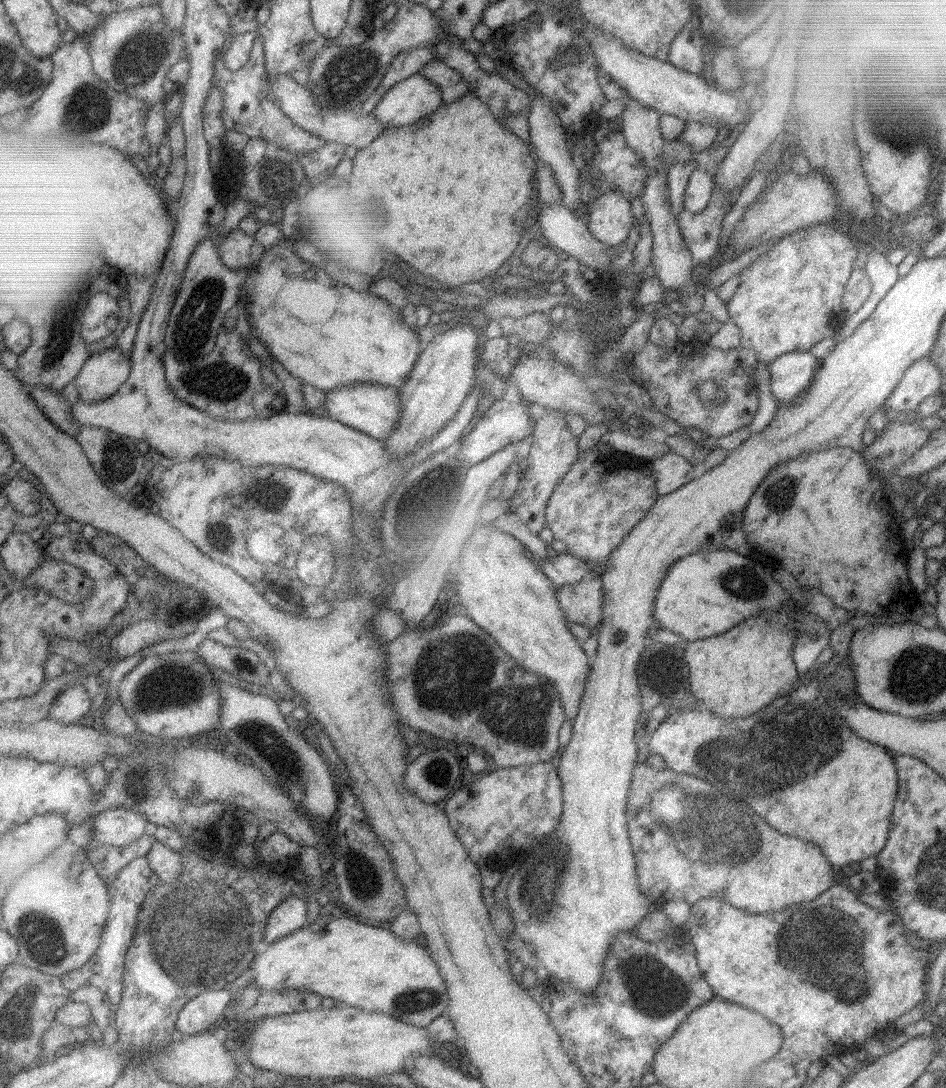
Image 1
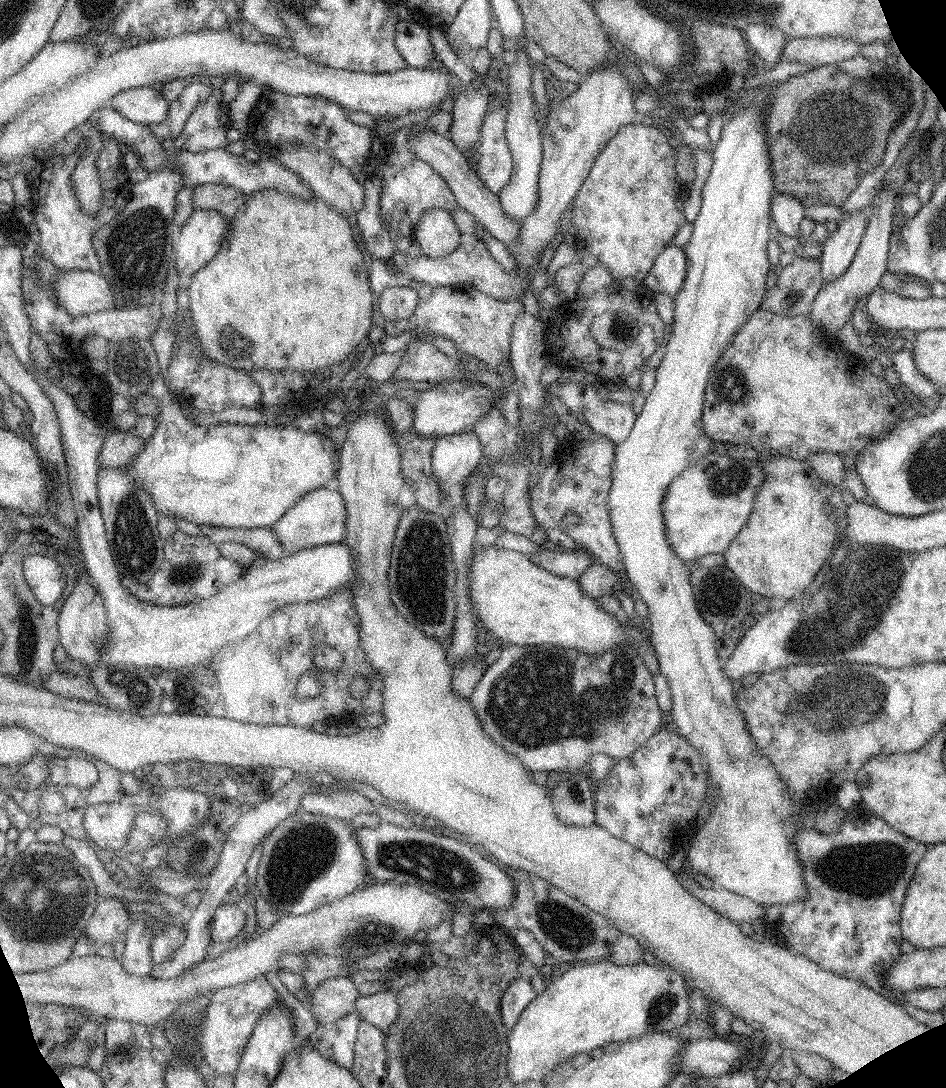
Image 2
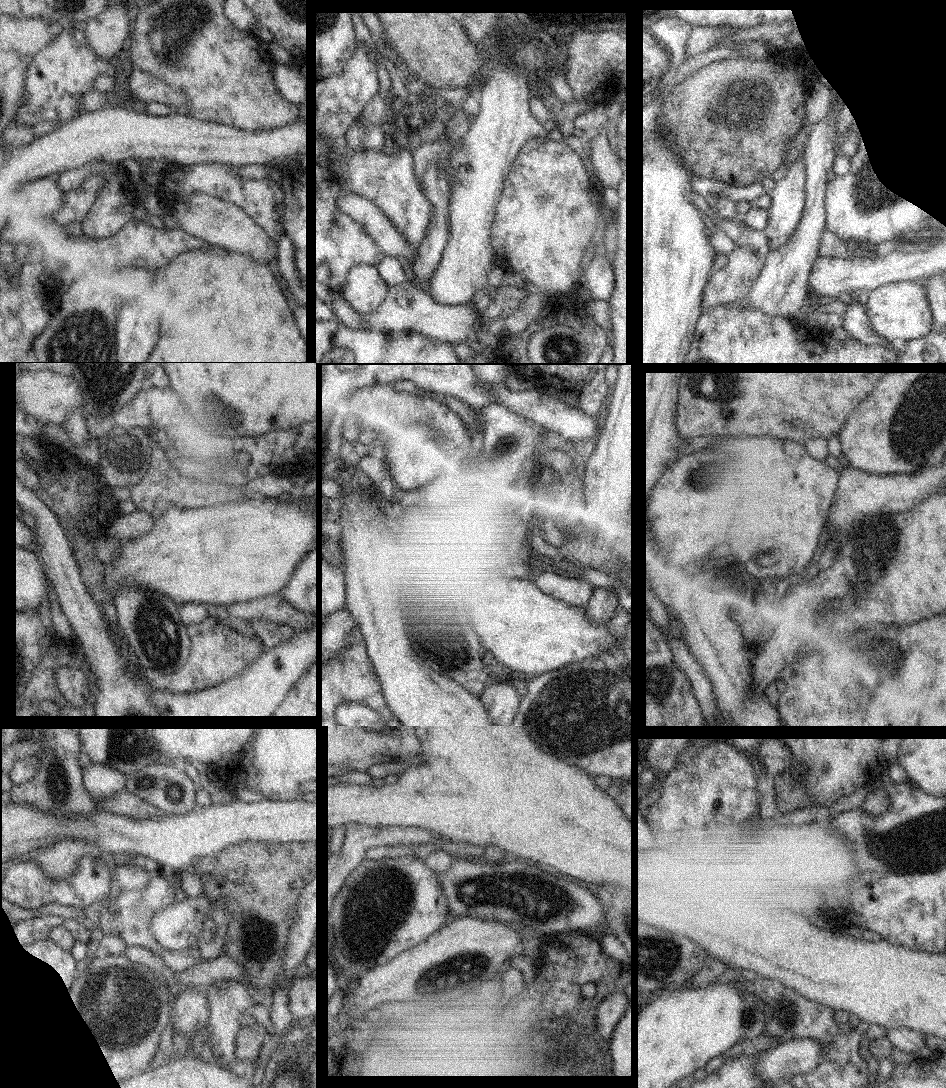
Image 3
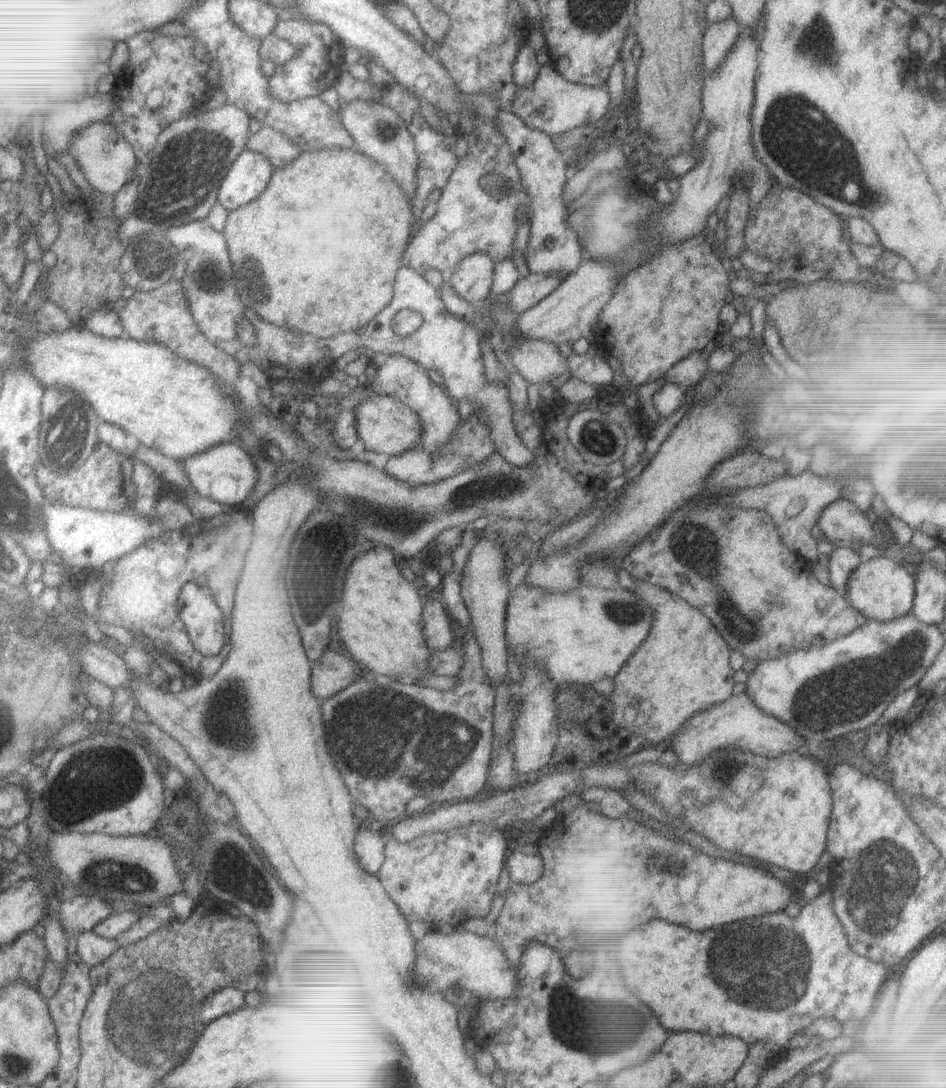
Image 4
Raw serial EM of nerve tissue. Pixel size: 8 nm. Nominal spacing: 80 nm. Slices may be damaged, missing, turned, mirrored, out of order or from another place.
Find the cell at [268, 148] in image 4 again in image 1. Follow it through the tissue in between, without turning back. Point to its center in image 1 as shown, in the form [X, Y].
[452, 85]

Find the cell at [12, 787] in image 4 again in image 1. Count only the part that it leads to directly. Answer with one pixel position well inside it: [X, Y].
[72, 704]

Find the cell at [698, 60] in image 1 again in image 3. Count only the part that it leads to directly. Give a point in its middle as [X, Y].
[288, 79]

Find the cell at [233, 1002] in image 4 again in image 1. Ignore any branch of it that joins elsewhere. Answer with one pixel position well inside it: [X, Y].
[290, 915]

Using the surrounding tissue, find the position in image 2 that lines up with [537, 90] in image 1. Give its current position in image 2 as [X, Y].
[307, 159]

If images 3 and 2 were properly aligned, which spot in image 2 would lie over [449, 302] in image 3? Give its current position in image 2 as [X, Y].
[519, 266]

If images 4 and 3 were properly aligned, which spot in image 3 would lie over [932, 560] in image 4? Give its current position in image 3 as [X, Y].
[921, 258]

